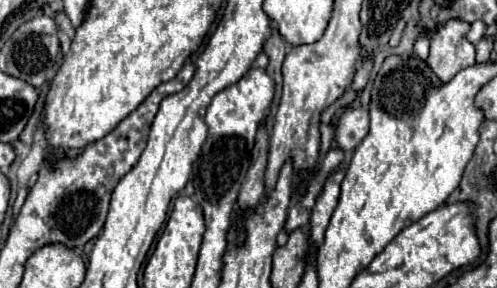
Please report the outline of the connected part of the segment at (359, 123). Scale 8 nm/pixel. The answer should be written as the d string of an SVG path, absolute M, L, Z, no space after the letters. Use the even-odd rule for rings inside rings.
M354 108L354 110L346 110L340 116L336 140L346 156L354 152L354 148L366 138L366 134L368 134L368 110Z

